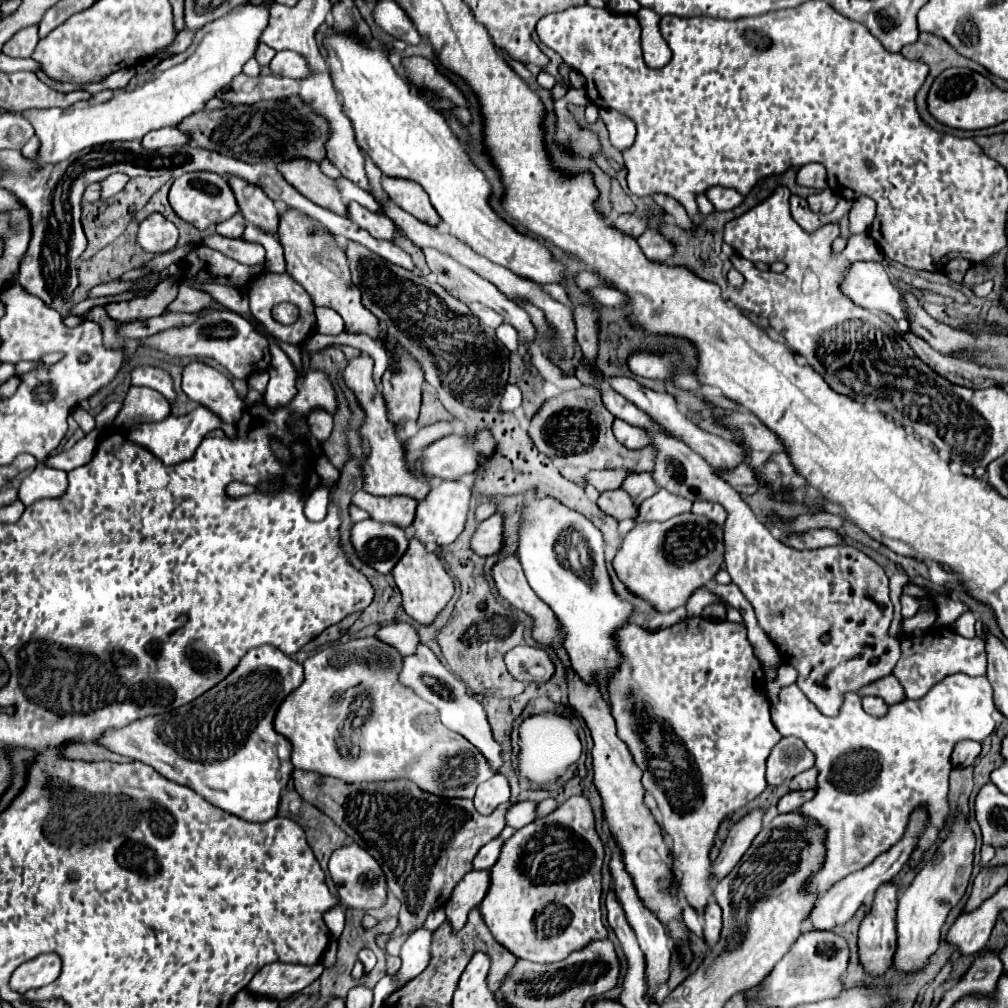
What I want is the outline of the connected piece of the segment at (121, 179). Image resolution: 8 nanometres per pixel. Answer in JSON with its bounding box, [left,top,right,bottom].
[102,174,130,198]

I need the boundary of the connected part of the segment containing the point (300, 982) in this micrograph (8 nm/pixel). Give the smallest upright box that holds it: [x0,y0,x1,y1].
[246,964,322,1002]

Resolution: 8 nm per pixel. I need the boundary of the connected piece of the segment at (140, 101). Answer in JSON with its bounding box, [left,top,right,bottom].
[24,2,268,164]

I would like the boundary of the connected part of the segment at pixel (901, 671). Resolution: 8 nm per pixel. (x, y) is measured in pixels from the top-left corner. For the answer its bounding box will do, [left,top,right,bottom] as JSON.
[892,630,986,698]

